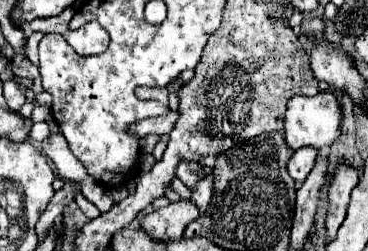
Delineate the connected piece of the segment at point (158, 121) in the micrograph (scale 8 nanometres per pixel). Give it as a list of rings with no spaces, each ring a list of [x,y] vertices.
[[[169,111],[167,115],[141,120],[137,125],[133,125],[133,133],[137,133],[139,137],[145,137],[149,133],[159,133],[159,135],[167,133],[169,135],[175,127],[177,117],[179,117],[179,111]]]

